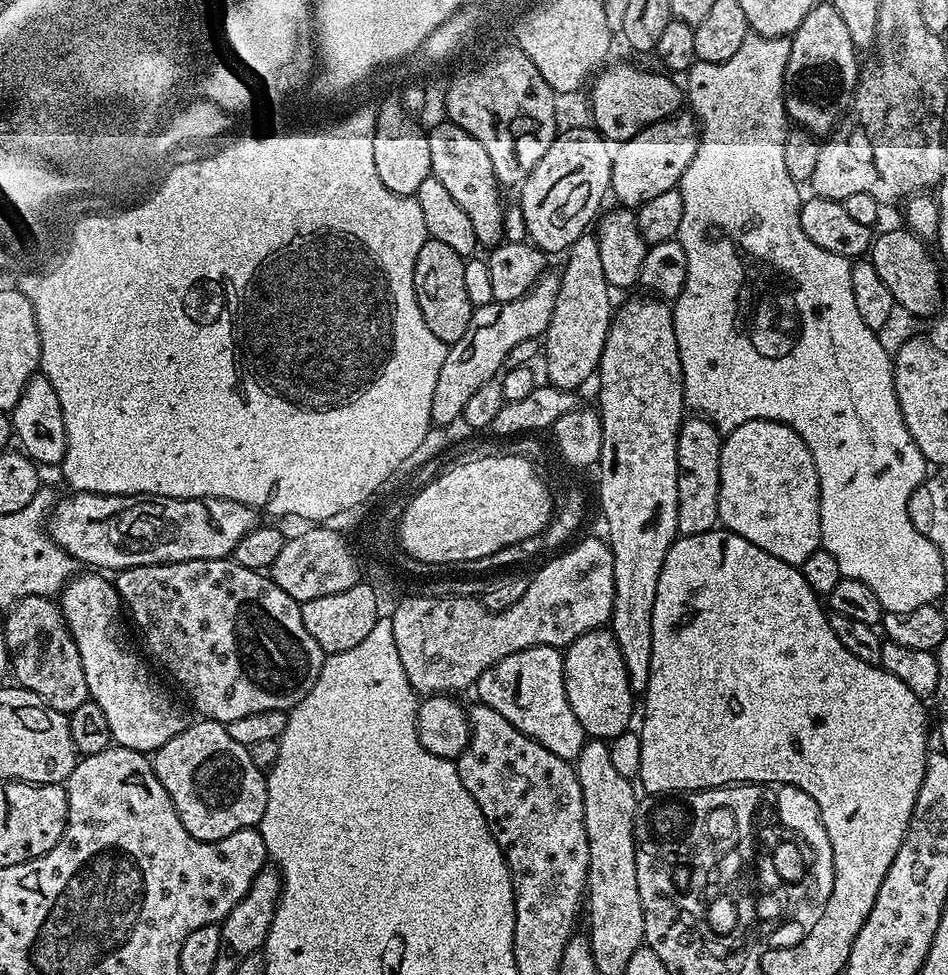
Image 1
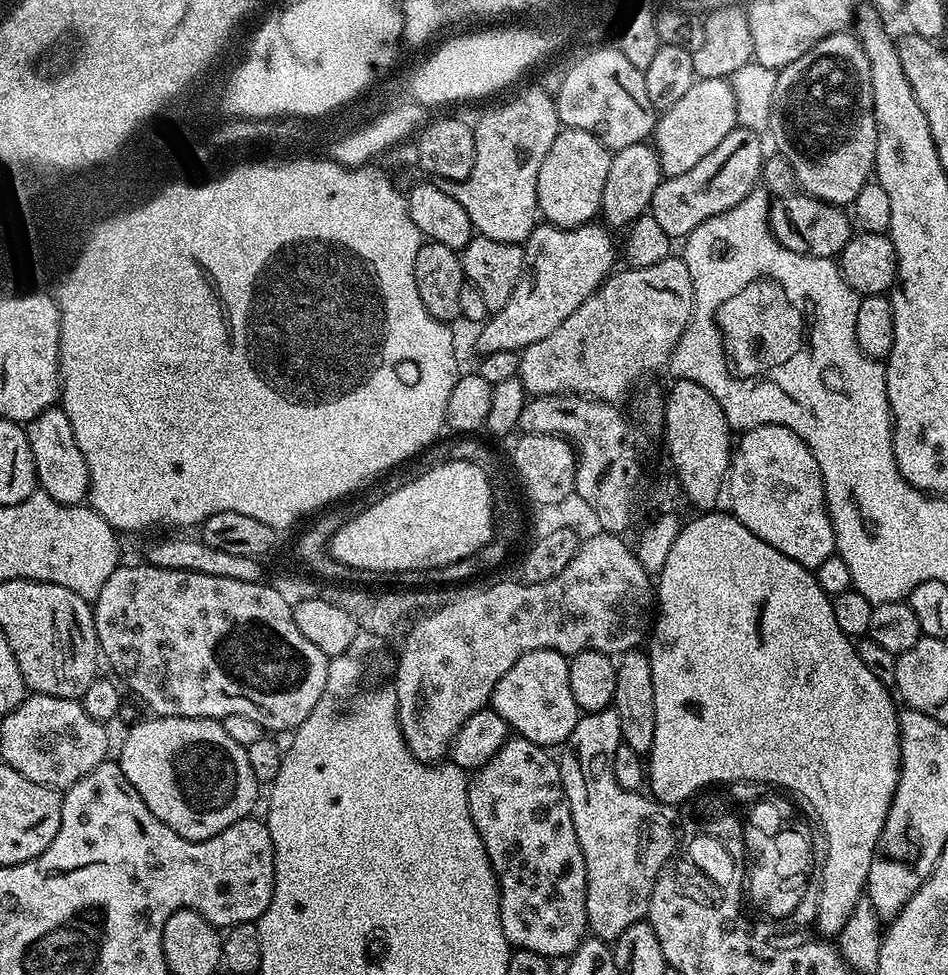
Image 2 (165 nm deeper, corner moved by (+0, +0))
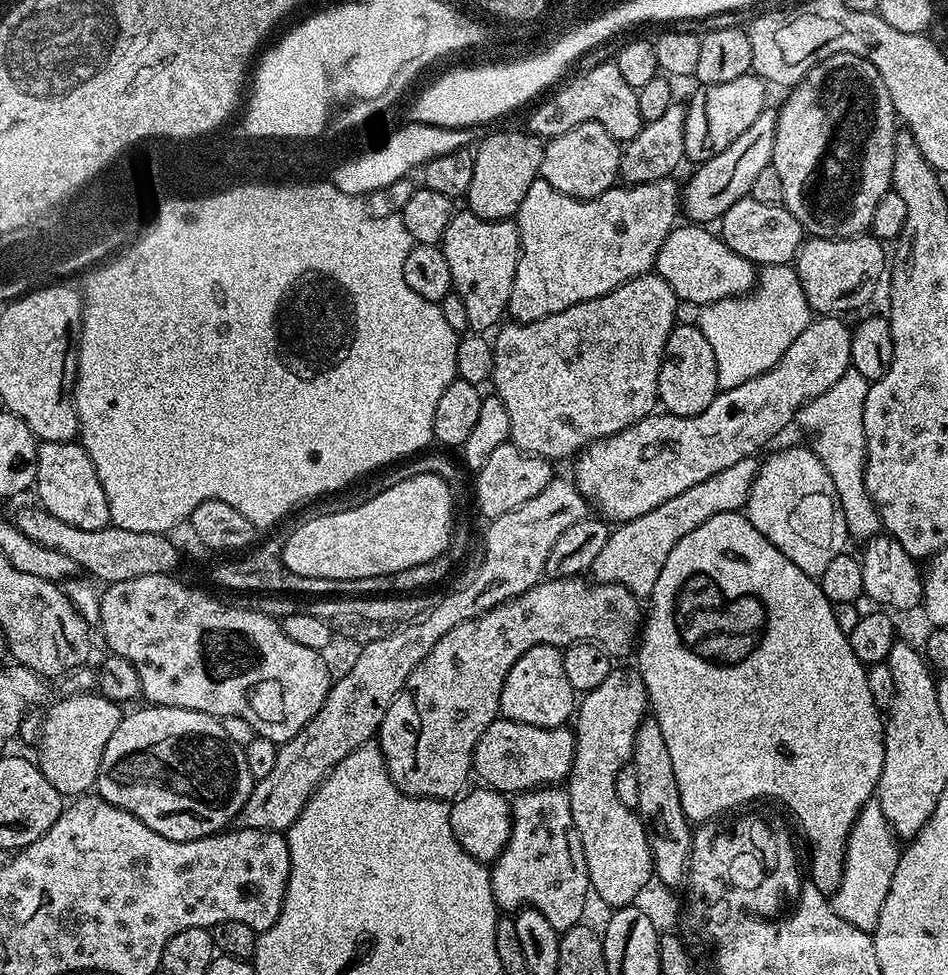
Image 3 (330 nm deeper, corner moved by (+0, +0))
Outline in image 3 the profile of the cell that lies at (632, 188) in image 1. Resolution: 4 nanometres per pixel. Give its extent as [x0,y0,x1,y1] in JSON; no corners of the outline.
[684,74,766,165]

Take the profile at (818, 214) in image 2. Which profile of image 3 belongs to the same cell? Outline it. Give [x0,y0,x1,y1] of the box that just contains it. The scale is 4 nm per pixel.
[718,194,806,266]

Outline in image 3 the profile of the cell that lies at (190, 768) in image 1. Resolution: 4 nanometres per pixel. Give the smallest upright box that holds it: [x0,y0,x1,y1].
[95,707,254,842]

